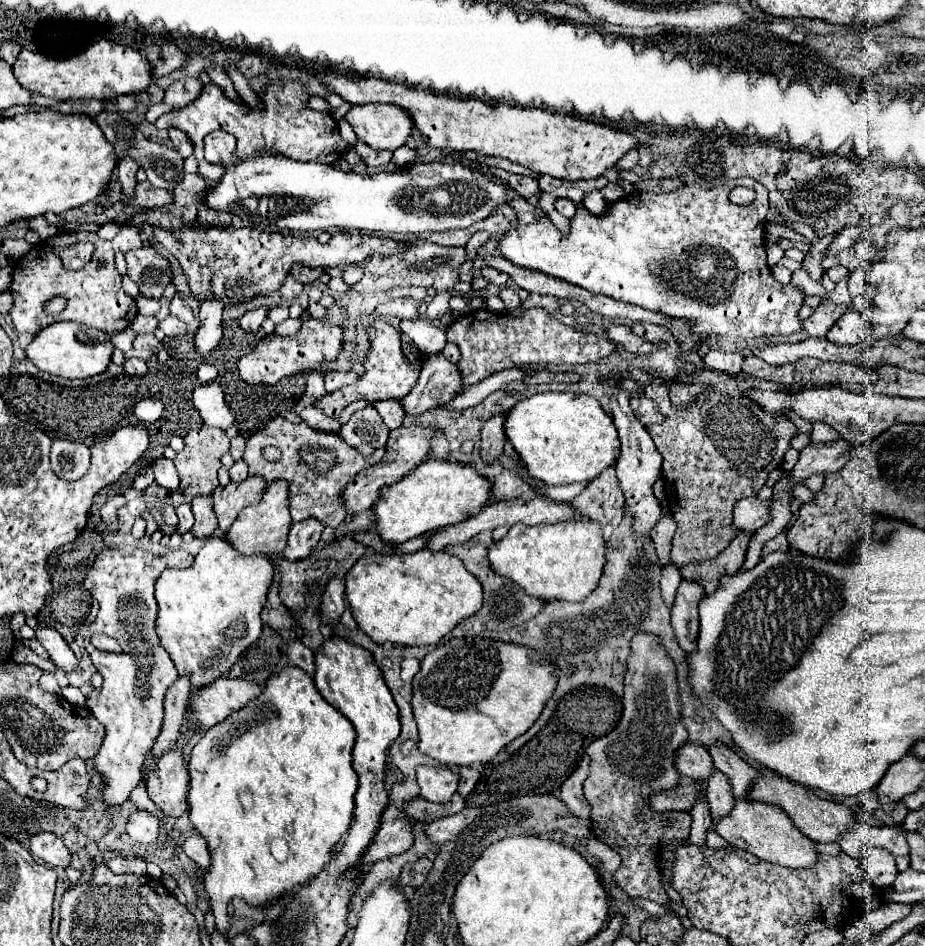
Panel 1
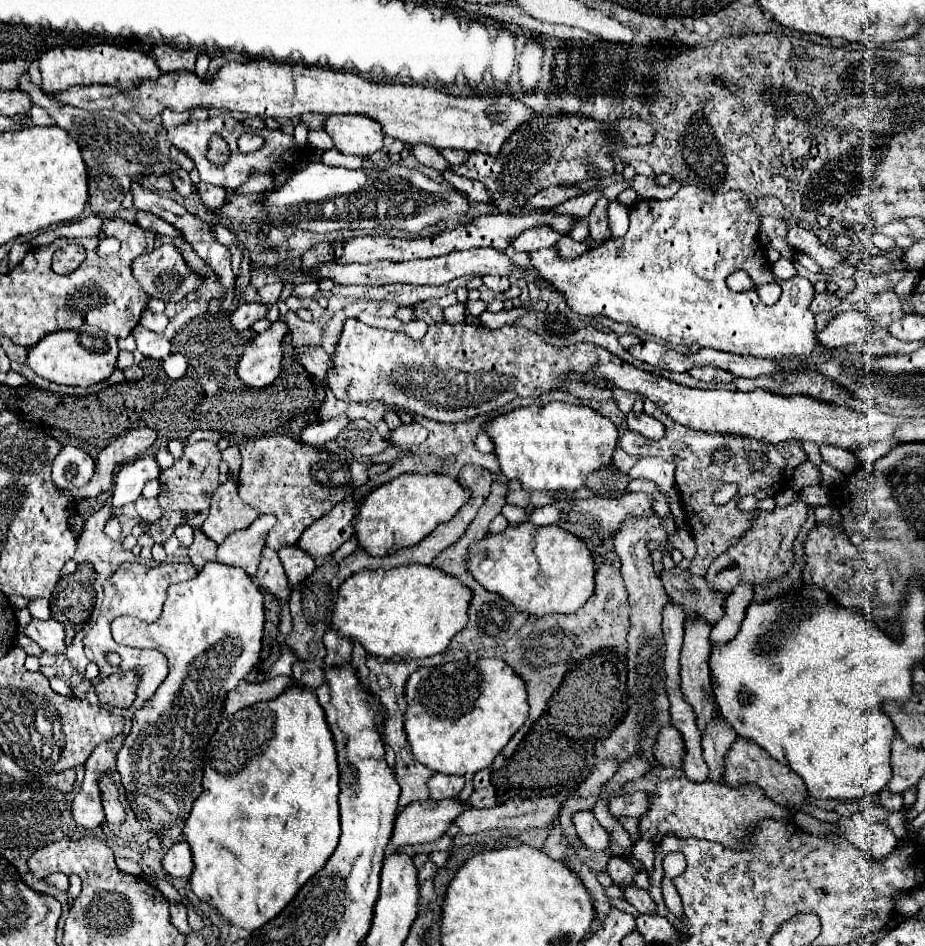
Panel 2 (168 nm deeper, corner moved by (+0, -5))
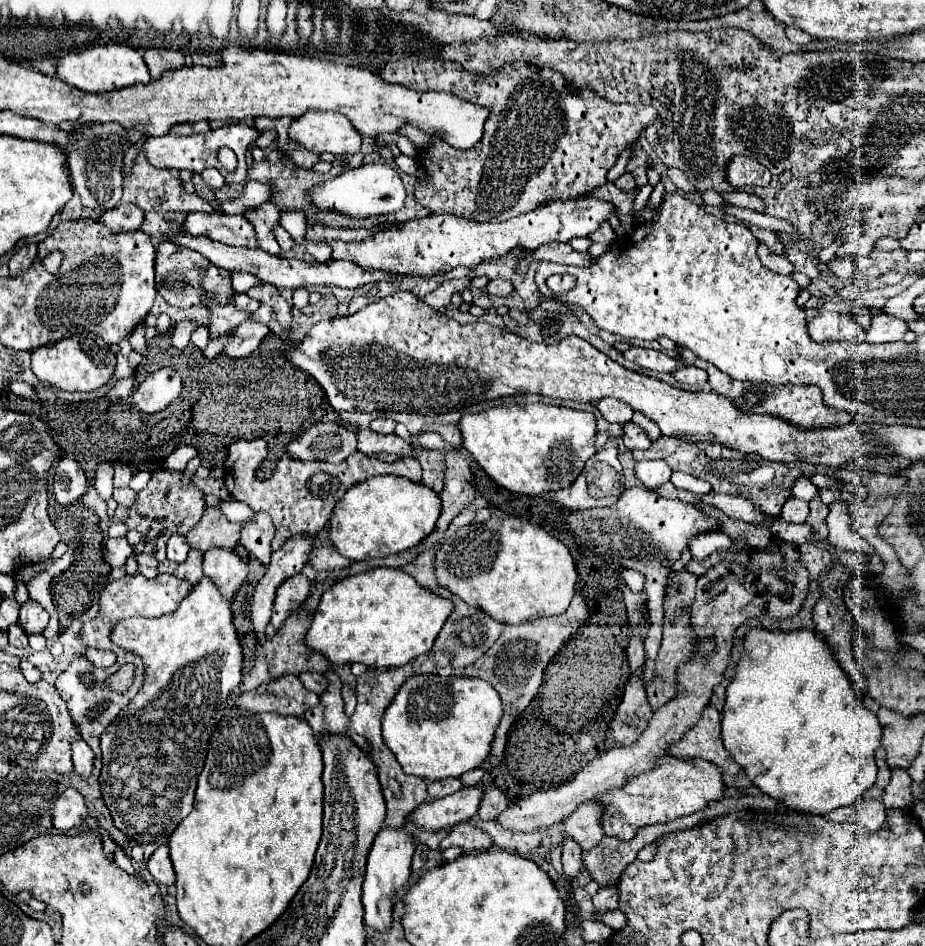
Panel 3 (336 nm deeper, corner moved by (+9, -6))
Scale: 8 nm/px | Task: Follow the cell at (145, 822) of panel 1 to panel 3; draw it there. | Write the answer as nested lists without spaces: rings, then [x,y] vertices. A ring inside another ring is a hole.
[[[78,738],[72,742],[72,762],[74,762],[74,770],[80,774],[80,776],[90,776],[92,774],[92,760],[94,760],[94,754],[90,750],[90,746]]]

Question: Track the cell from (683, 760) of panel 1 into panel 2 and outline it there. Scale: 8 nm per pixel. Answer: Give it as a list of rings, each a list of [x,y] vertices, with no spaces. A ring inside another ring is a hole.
[[[663,727],[655,745],[655,757],[659,763],[671,769],[683,769],[685,757],[685,741],[683,735],[675,727]]]

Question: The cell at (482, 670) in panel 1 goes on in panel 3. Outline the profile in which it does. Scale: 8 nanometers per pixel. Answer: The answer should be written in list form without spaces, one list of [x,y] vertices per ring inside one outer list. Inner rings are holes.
[[[412,676],[404,682],[396,700],[382,716],[382,740],[392,750],[406,774],[424,780],[460,778],[464,772],[478,768],[490,752],[494,730],[502,718],[502,702],[498,692],[478,678],[442,678],[442,676]]]

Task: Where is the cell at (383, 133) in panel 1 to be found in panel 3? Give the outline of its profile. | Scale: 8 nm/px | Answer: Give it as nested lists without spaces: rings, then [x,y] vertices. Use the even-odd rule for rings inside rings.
[[[310,110],[302,118],[292,120],[288,136],[310,152],[332,152],[334,156],[350,156],[362,144],[362,136],[350,126],[346,116],[320,110]]]

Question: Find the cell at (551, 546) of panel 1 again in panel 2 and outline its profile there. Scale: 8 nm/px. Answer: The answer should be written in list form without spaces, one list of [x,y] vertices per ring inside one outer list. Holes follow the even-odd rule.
[[[521,523],[515,527],[507,527],[499,535],[489,535],[479,543],[471,543],[467,555],[467,569],[487,591],[503,595],[515,605],[515,609],[527,611],[529,615],[547,615],[575,613],[593,595],[597,563],[593,551],[585,545],[585,541],[573,537],[569,531],[561,527],[533,527],[529,523]]]

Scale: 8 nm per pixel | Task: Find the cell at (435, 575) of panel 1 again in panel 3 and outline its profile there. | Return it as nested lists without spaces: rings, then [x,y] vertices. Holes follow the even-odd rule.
[[[372,568],[338,580],[322,594],[306,632],[306,644],[334,666],[360,662],[368,668],[396,668],[430,650],[450,610],[450,600],[418,586],[406,572]]]

